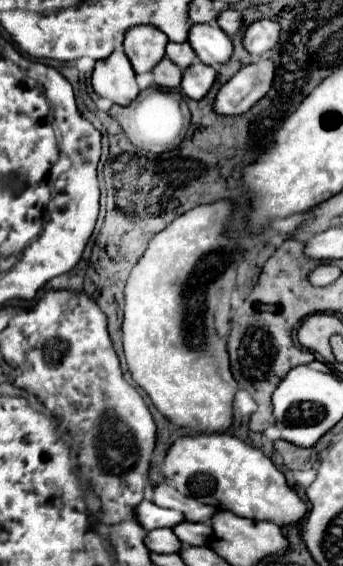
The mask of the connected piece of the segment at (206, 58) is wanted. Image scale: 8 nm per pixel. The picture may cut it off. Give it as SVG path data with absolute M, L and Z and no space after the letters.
M194 24L190 28L188 42L192 44L200 62L208 66L226 64L234 52L230 36L226 36L218 24Z

